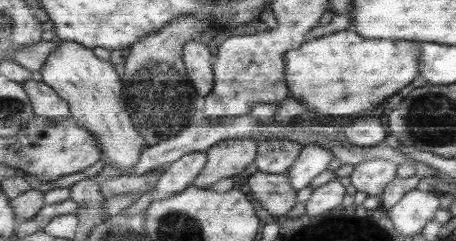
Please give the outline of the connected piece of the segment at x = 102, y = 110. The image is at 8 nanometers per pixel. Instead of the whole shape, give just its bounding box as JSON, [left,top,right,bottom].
[40,40,147,176]

